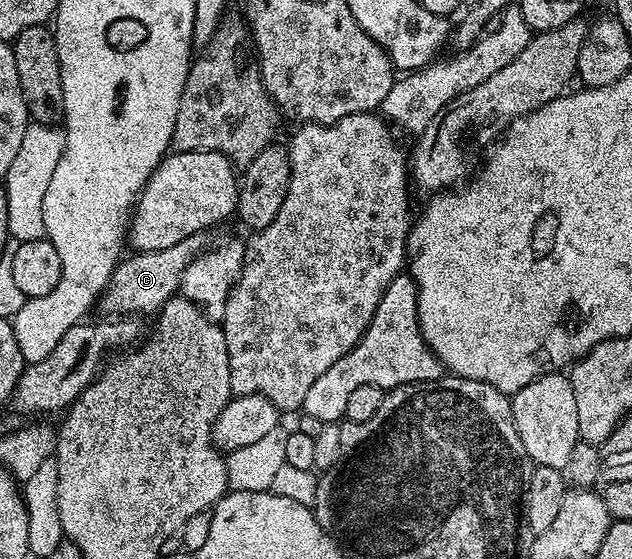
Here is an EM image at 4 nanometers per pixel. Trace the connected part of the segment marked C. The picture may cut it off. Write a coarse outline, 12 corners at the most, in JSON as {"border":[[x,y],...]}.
{"border":[[189,235],[163,251],[118,262],[101,307],[154,314],[180,290],[182,273],[210,248]]}

